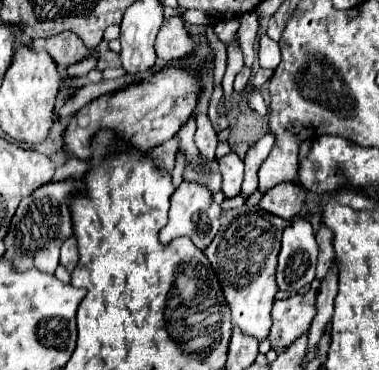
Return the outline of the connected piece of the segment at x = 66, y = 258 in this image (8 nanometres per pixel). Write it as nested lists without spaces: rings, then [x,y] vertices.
[[[69,237],[63,247],[61,247],[61,265],[71,271],[79,261],[79,251],[77,251],[77,239],[75,237]]]

